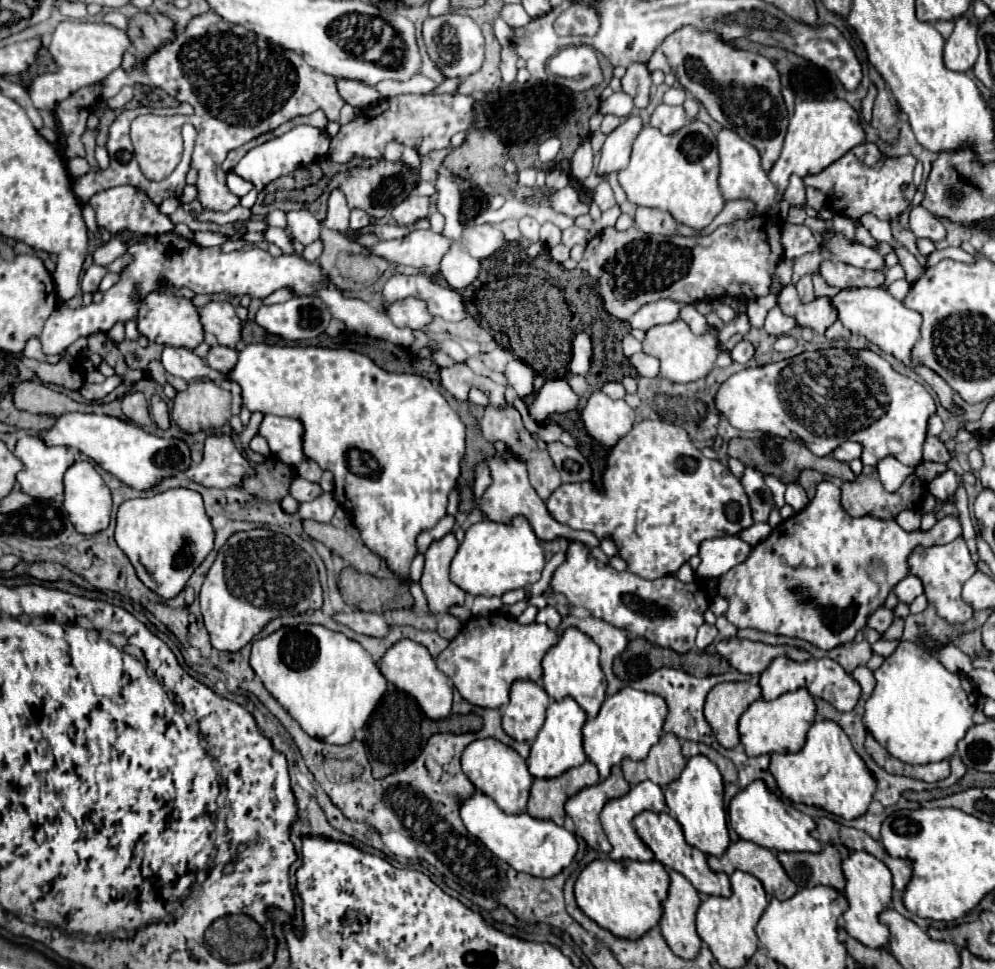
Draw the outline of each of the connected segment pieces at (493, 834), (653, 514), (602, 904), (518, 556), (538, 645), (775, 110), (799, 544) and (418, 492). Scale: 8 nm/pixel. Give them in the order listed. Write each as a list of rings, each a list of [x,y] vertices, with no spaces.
[[[474,792],[462,806],[460,818],[470,834],[474,834],[480,842],[490,848],[500,860],[508,862],[514,870],[526,872],[538,878],[558,876],[564,868],[568,868],[578,852],[576,836],[570,834],[564,826],[556,826],[550,820],[536,820],[528,812],[522,814],[504,814],[492,798],[482,792]]]
[[[644,420],[634,424],[634,428],[612,448],[600,486],[590,480],[562,484],[552,492],[546,508],[560,524],[592,532],[598,540],[612,540],[618,546],[620,556],[626,560],[628,570],[648,580],[676,572],[690,560],[690,556],[698,554],[702,540],[722,534],[738,534],[754,524],[748,496],[728,466],[718,460],[708,460],[690,442],[682,428],[662,420]]]
[[[594,860],[580,872],[574,894],[580,910],[598,926],[614,932],[618,938],[638,940],[638,936],[644,936],[650,928],[658,926],[662,918],[662,902],[668,896],[668,888],[670,876],[666,868],[656,860]]]
[[[514,516],[510,524],[482,520],[466,530],[466,538],[452,558],[450,578],[466,594],[472,596],[502,596],[508,590],[524,588],[540,580],[546,556],[530,522],[524,516]]]
[[[476,616],[476,618],[470,618],[460,634],[450,640],[448,648],[438,656],[436,664],[438,668],[452,680],[454,688],[460,692],[460,696],[474,704],[474,706],[480,706],[480,708],[502,708],[506,702],[508,702],[508,690],[512,686],[512,682],[516,680],[532,680],[532,682],[538,682],[542,678],[542,658],[544,654],[558,642],[558,636],[554,630],[550,630],[546,624],[528,624],[528,626],[522,626],[518,624],[516,620],[508,618],[508,616]]]
[[[682,26],[654,52],[648,62],[648,70],[674,74],[676,80],[708,110],[718,124],[756,146],[766,172],[774,166],[782,150],[788,112],[780,94],[780,76],[768,58],[756,52],[738,50],[716,32],[702,32],[694,26]]]
[[[824,480],[824,482],[818,484],[818,490],[816,490],[814,500],[812,500],[802,512],[796,512],[792,518],[788,518],[788,520],[784,520],[780,526],[776,526],[776,528],[772,530],[772,534],[770,534],[766,540],[762,540],[760,544],[752,546],[750,556],[748,556],[742,564],[734,566],[730,572],[726,572],[726,574],[722,574],[722,576],[718,578],[718,594],[724,596],[724,598],[728,600],[726,618],[728,618],[728,622],[732,622],[736,628],[756,628],[756,630],[770,632],[770,634],[780,634],[780,636],[790,636],[790,638],[802,638],[802,640],[806,640],[806,642],[810,642],[810,644],[814,644],[814,646],[818,646],[818,648],[822,648],[822,650],[832,650],[832,648],[836,648],[836,646],[840,646],[840,644],[852,642],[854,636],[856,636],[856,632],[862,630],[862,628],[868,624],[868,618],[870,618],[878,608],[884,606],[884,600],[886,600],[888,592],[908,574],[908,554],[910,554],[918,544],[920,544],[920,546],[948,544],[948,542],[956,540],[958,536],[962,536],[962,524],[960,524],[960,520],[958,520],[956,516],[952,516],[952,514],[948,514],[948,516],[944,516],[942,520],[938,520],[936,526],[934,526],[932,530],[924,532],[924,534],[922,534],[920,530],[906,532],[906,530],[902,530],[894,520],[878,520],[878,518],[872,518],[872,516],[852,518],[850,514],[846,514],[846,510],[844,510],[842,504],[840,504],[840,488],[838,488],[834,482]]]
[[[248,344],[246,348],[242,348],[238,352],[238,362],[234,364],[234,368],[228,372],[228,374],[222,374],[214,368],[210,368],[206,364],[204,358],[196,356],[190,348],[174,348],[174,346],[166,346],[164,352],[162,352],[162,364],[166,368],[168,374],[172,376],[178,376],[178,378],[184,378],[184,380],[214,380],[216,384],[224,382],[224,380],[230,380],[230,382],[236,382],[240,384],[242,388],[242,400],[244,400],[244,406],[250,410],[250,412],[262,412],[262,414],[276,414],[276,416],[286,416],[286,418],[296,418],[302,422],[304,426],[304,434],[302,434],[302,450],[304,450],[304,456],[314,460],[322,470],[330,470],[334,474],[334,498],[336,502],[342,506],[342,510],[350,516],[352,520],[352,526],[358,530],[360,534],[360,540],[362,544],[366,544],[366,548],[370,552],[374,552],[376,556],[384,558],[386,566],[390,572],[394,572],[402,582],[406,582],[410,586],[410,594],[414,598],[414,606],[416,610],[420,612],[428,612],[428,606],[426,606],[426,598],[422,594],[422,588],[418,582],[412,582],[408,572],[410,572],[410,562],[414,560],[414,546],[416,546],[416,538],[420,532],[432,528],[442,516],[446,516],[446,502],[448,502],[448,494],[454,490],[456,486],[456,478],[460,476],[460,460],[462,460],[462,454],[464,454],[464,434],[466,434],[466,426],[462,422],[462,418],[450,408],[450,404],[446,402],[446,398],[434,390],[432,382],[426,378],[426,376],[420,376],[420,374],[390,374],[382,368],[378,368],[368,356],[360,354],[360,352],[354,352],[354,350],[346,350],[346,348],[338,348],[338,350],[332,350],[332,348],[318,348],[318,346],[278,346],[272,344]]]

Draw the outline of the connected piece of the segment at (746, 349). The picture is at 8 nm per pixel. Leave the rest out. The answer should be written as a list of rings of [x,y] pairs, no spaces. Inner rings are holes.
[[[744,338],[744,340],[740,340],[740,342],[730,350],[730,356],[732,356],[734,362],[746,364],[746,362],[750,362],[752,356],[754,356],[754,346]]]

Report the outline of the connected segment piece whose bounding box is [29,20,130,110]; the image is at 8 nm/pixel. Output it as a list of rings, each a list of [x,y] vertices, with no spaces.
[[[74,20],[60,22],[48,42],[48,50],[54,62],[58,64],[58,72],[46,74],[44,81],[40,81],[40,78],[33,81],[29,90],[33,105],[38,110],[54,110],[70,92],[104,80],[112,70],[120,66],[122,54],[128,48],[130,48],[130,40],[126,32],[114,26],[74,22]]]

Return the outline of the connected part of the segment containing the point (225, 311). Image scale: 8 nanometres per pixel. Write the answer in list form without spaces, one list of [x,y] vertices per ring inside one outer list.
[[[208,302],[204,308],[198,312],[200,322],[204,326],[204,332],[210,332],[216,336],[218,344],[234,348],[236,342],[240,340],[240,318],[234,314],[234,308],[230,302]]]

